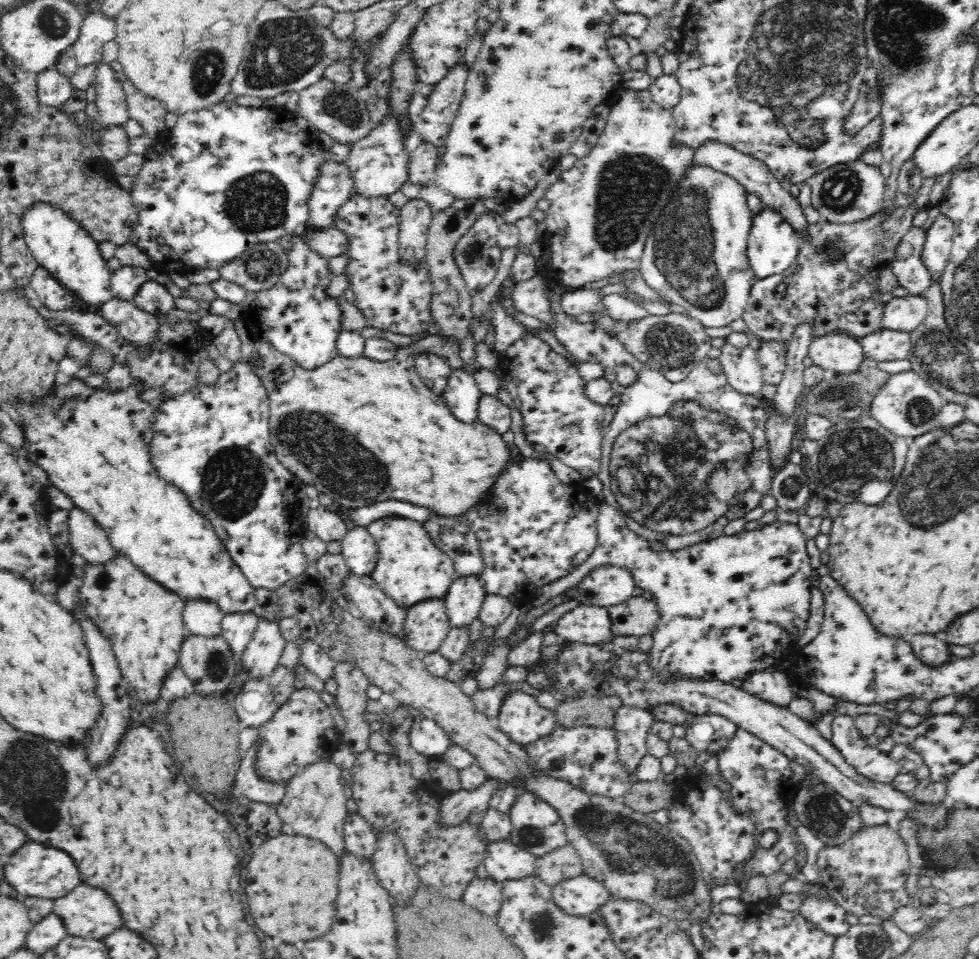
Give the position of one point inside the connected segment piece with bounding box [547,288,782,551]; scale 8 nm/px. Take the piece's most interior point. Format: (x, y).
(653, 469)

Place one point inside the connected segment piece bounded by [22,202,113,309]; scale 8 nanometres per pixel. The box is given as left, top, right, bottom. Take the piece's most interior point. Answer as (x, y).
(62, 247)

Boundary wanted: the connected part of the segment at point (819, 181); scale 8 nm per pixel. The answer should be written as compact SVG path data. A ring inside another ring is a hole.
M862 160L822 170L812 176L808 183L812 187L811 206L820 213L820 223L862 223L877 216L881 211L885 194L883 175L880 168L867 166Z

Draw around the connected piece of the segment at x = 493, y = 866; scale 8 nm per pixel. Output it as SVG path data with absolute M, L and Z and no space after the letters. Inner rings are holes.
M510 840L490 841L483 865L490 878L498 882L522 880L535 874L536 859L534 854Z

